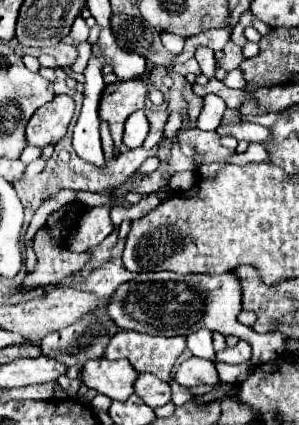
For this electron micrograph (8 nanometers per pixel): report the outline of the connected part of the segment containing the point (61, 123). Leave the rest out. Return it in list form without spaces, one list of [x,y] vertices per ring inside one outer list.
[[[56,96],[34,112],[26,128],[26,140],[32,146],[44,148],[46,144],[60,142],[74,116],[74,100],[70,96]]]

